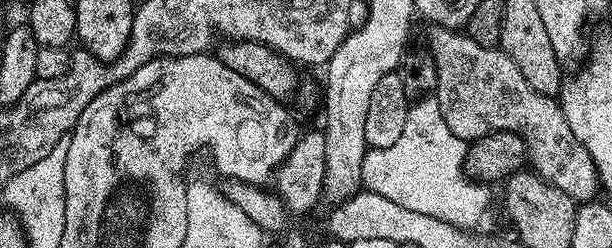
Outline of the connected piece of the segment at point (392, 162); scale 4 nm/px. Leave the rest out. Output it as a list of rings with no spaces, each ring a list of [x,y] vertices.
[[[427,96],[411,103],[403,135],[387,148],[367,149],[364,158],[364,184],[378,195],[394,194],[402,188],[436,188],[438,194],[452,196],[456,208],[466,208],[466,218],[474,218],[480,208],[489,209],[489,187],[469,177],[465,170],[465,139],[455,135],[440,112],[435,97]]]

